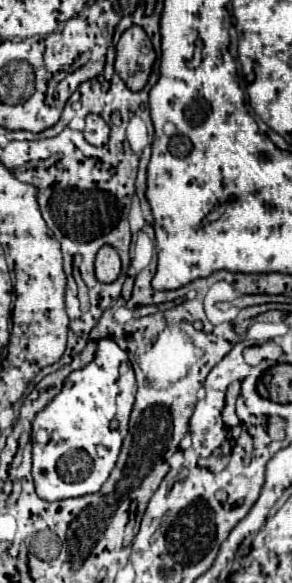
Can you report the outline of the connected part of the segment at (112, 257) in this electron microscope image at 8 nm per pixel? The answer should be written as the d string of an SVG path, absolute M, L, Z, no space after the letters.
M103 246L95 258L95 274L99 282L115 282L121 272L121 260L113 246Z

